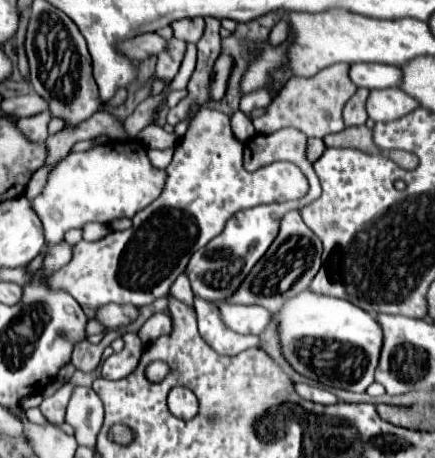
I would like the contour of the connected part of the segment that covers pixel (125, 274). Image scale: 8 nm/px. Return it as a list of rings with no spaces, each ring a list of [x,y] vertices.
[[[202,107],[198,115],[190,121],[190,127],[178,147],[174,149],[174,159],[166,167],[166,185],[162,189],[162,195],[152,201],[146,209],[136,213],[136,229],[130,227],[126,231],[112,231],[104,239],[88,243],[80,241],[74,245],[74,257],[62,273],[54,273],[50,281],[54,285],[66,289],[84,309],[96,309],[104,303],[120,303],[120,305],[134,305],[144,307],[154,303],[158,297],[166,297],[170,291],[170,285],[176,281],[180,273],[186,271],[186,265],[192,257],[192,253],[200,247],[204,247],[212,237],[216,237],[224,223],[240,209],[256,207],[262,203],[280,203],[290,199],[300,199],[308,191],[308,181],[302,175],[302,171],[288,161],[276,161],[272,165],[262,167],[260,171],[248,173],[243,167],[244,144],[240,142],[232,129],[230,129],[230,117]]]

